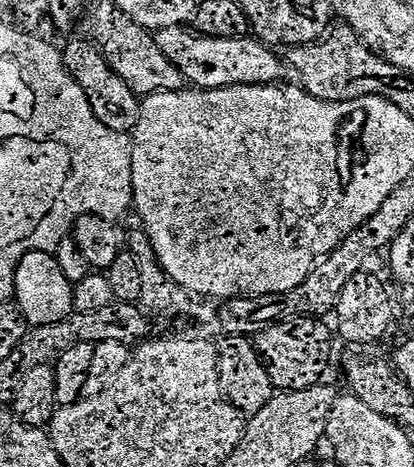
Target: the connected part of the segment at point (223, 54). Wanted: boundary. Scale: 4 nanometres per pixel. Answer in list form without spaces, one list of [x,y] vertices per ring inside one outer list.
[[[165,27],[154,34],[157,47],[165,59],[181,71],[186,82],[191,81],[196,90],[228,89],[234,85],[273,85],[280,80],[283,65],[274,48],[263,44],[254,36],[205,37],[183,27]]]

